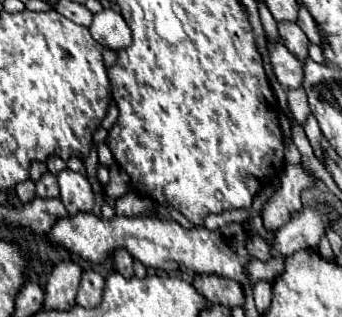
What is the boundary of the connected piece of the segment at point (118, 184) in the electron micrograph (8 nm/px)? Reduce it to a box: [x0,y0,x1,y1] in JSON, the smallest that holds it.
[105,169,129,197]

